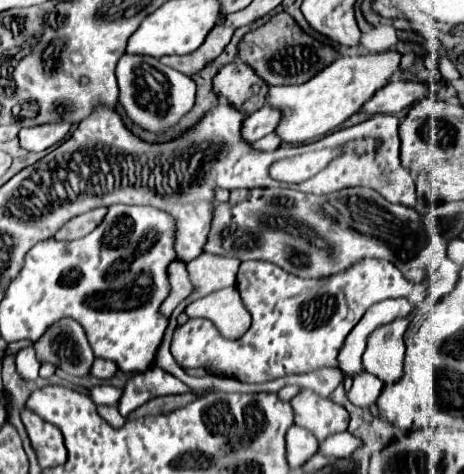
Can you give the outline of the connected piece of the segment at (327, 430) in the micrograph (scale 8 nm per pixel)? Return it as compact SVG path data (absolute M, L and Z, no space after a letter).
M301 389L293 399L291 407L295 411L295 423L307 427L317 435L319 441L333 435L335 431L345 431L349 423L349 413L345 407L323 399L309 389Z

